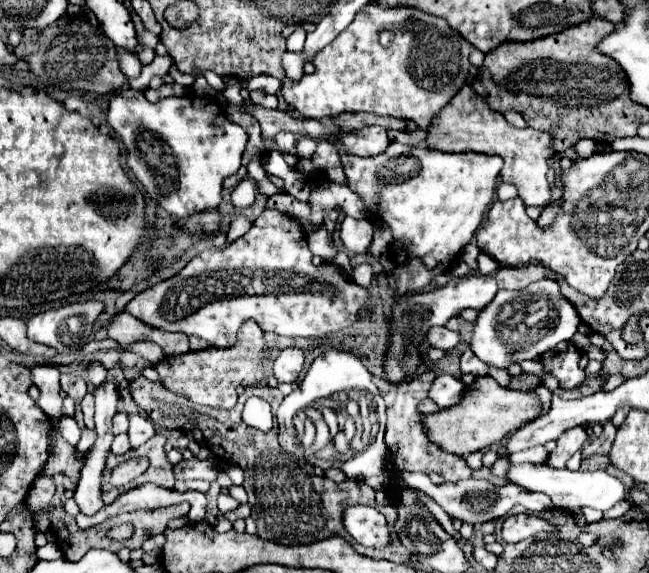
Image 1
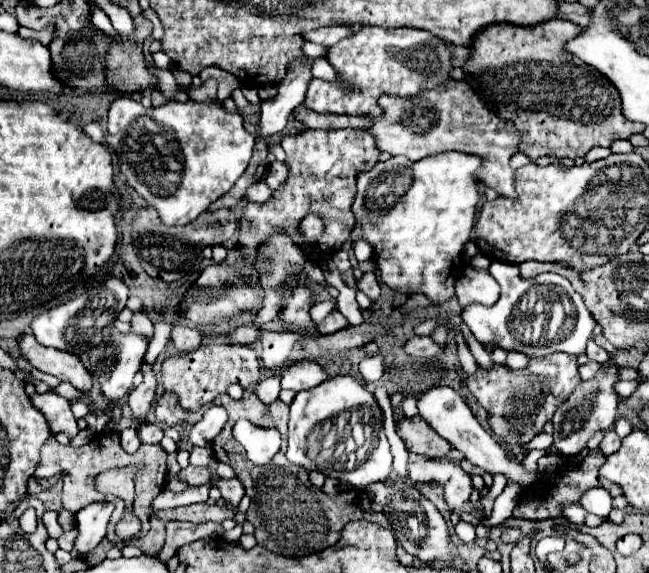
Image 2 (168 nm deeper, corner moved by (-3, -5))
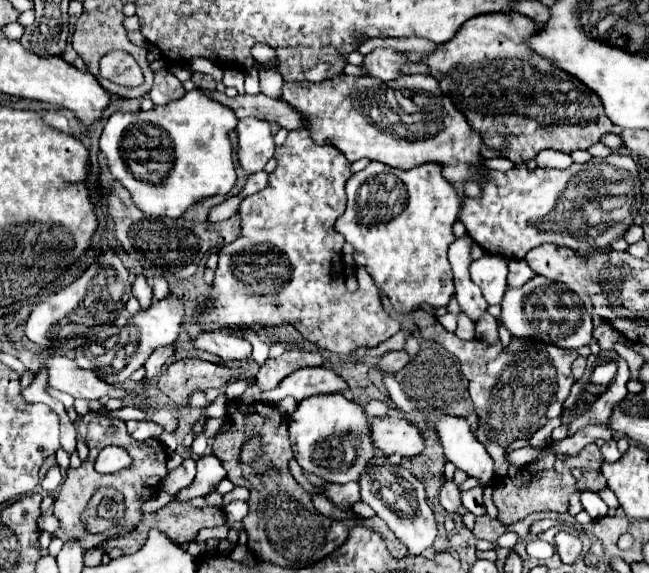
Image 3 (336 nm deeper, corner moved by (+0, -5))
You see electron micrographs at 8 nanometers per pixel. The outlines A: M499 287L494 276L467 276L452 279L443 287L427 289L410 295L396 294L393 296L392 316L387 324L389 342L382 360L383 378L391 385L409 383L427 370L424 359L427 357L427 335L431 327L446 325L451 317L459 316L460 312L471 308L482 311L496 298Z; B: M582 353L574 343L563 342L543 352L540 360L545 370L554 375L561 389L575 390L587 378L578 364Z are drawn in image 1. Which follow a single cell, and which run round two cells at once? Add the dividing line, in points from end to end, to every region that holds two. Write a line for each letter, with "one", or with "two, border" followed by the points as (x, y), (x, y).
A: one
B: one

